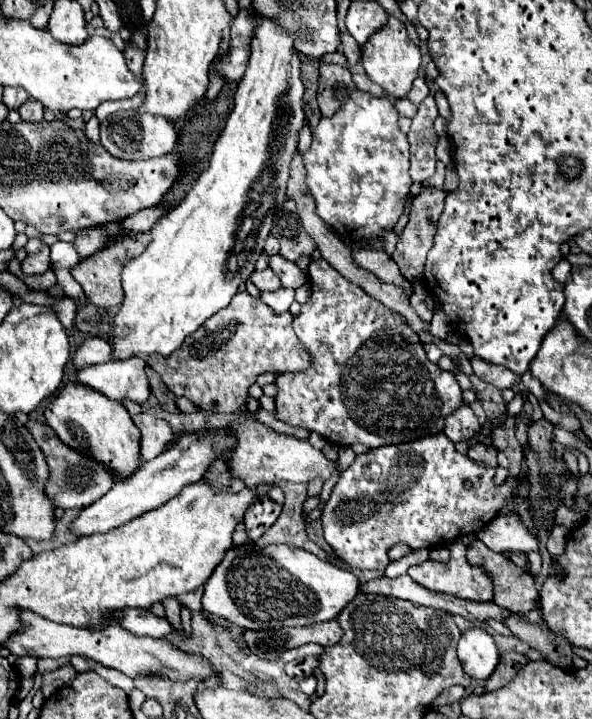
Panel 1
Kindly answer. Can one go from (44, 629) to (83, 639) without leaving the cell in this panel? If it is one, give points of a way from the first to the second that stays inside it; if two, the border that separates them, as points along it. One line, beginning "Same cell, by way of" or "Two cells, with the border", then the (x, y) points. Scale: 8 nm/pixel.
Same cell, by way of (79, 641)

